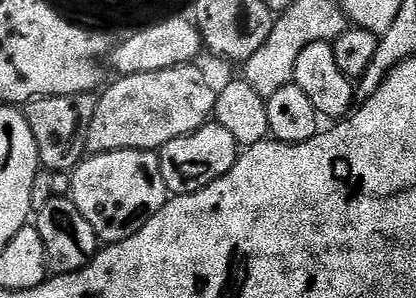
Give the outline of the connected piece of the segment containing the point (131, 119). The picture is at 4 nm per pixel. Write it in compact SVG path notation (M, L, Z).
M192 63L169 67L165 71L134 73L128 77L120 76L115 79L119 81L113 82L111 86L108 84L95 102L87 153L126 149L158 151L165 143L181 139L181 135L189 135L208 124L215 111L217 89L203 78L197 66Z

